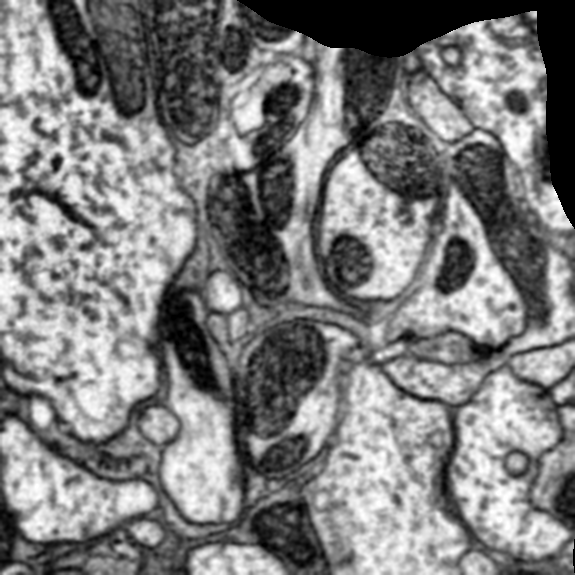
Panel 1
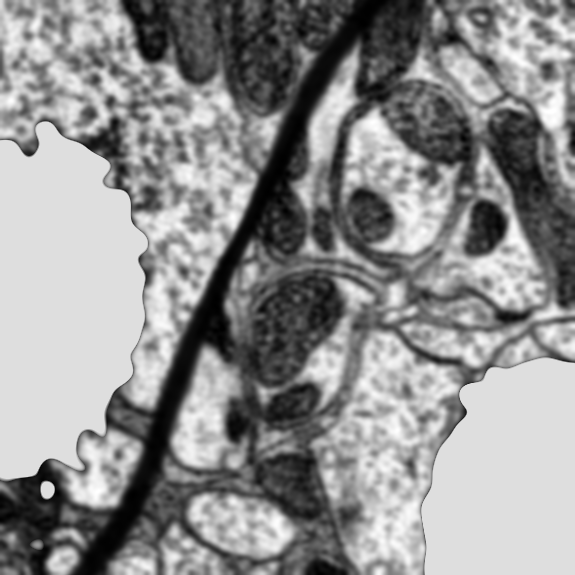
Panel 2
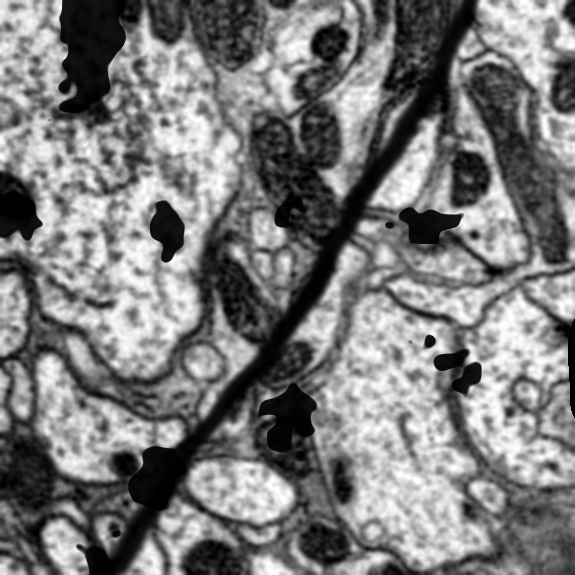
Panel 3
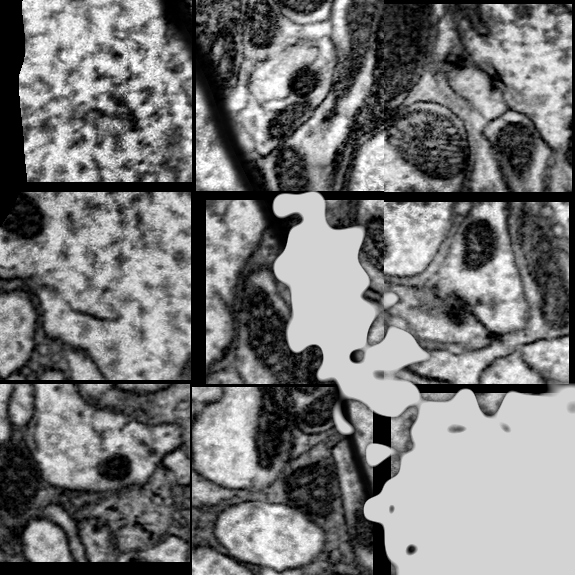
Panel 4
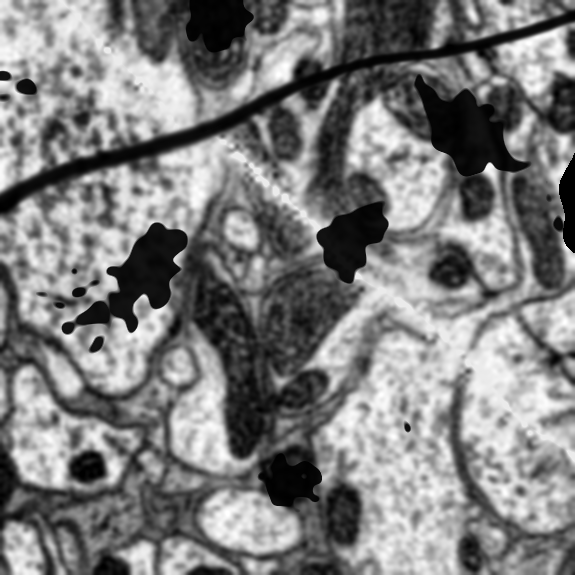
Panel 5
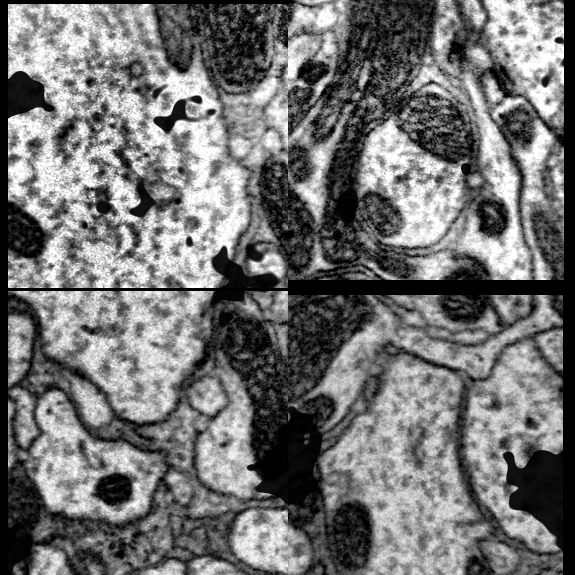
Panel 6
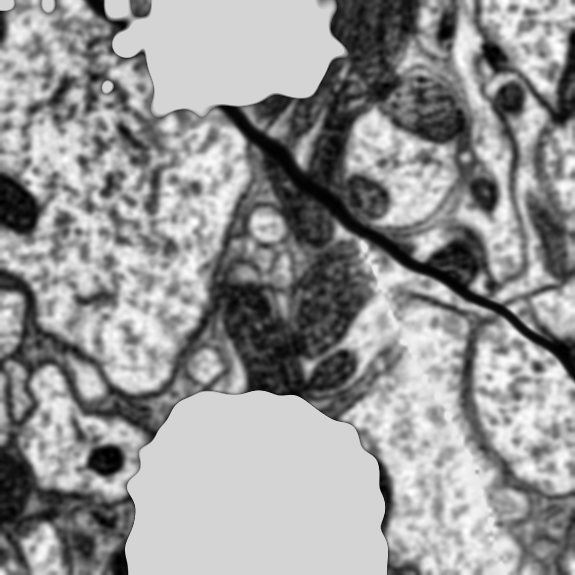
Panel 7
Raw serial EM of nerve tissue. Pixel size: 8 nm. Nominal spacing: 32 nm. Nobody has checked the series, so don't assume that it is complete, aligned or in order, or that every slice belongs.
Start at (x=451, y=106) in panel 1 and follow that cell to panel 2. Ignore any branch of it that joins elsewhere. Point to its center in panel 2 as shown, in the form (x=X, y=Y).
(x=457, y=59)

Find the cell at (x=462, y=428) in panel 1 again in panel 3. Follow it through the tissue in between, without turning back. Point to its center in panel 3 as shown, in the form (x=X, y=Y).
(x=520, y=340)

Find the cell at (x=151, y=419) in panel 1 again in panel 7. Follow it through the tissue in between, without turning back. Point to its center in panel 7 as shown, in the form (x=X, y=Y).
(x=205, y=367)

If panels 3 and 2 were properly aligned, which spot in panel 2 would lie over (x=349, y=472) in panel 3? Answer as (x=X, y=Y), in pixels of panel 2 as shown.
(x=356, y=513)

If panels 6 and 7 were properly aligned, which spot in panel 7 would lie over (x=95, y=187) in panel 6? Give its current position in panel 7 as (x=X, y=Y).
(x=90, y=154)

